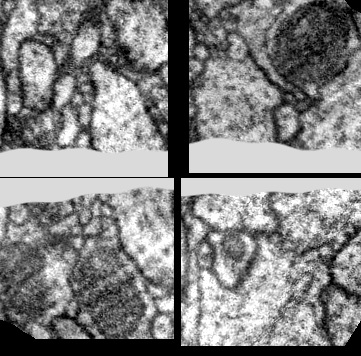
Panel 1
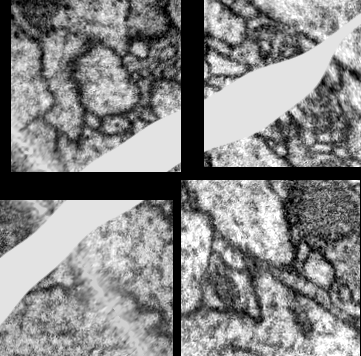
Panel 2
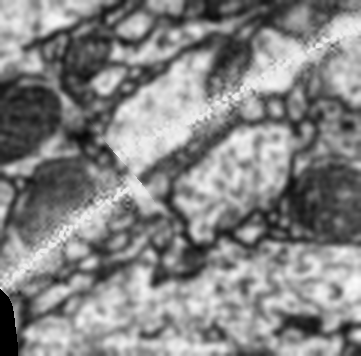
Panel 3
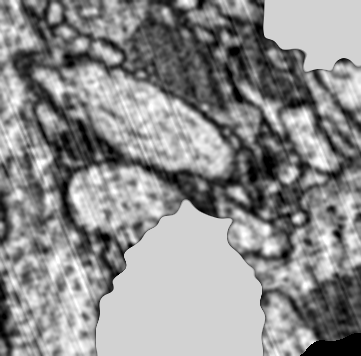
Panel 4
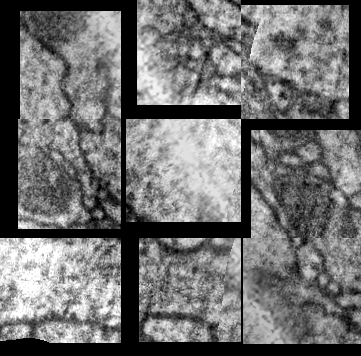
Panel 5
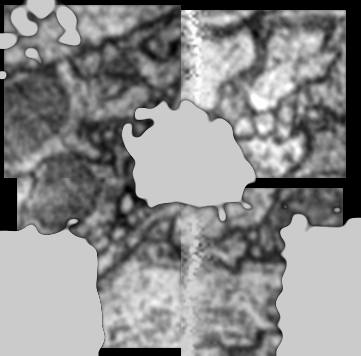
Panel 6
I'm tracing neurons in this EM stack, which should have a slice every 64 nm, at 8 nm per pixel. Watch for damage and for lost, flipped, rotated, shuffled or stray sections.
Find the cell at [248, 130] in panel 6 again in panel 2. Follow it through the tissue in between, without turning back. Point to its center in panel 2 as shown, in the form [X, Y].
[118, 124]

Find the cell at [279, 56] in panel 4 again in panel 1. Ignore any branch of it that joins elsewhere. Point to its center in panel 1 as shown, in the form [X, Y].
[20, 215]

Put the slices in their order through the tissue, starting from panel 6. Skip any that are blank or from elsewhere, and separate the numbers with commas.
6, 3, 1, 2, 5, 4

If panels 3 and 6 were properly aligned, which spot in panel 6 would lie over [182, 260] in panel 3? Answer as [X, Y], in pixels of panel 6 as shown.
[174, 254]

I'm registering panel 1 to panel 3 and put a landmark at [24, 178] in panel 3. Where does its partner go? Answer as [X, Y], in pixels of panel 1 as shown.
[70, 302]

